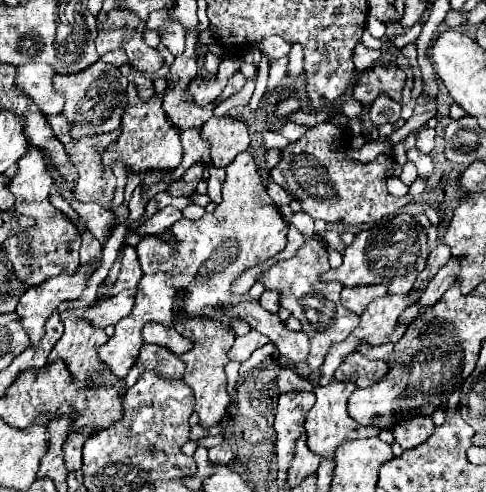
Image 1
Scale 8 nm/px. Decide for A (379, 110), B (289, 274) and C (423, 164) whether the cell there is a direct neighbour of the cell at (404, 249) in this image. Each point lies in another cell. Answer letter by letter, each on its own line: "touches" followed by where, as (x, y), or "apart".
A: apart
B: touches (330, 281)
C: apart

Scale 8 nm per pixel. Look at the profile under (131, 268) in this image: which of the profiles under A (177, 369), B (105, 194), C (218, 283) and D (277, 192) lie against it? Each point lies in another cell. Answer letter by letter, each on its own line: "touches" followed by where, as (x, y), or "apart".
A: apart
B: apart
C: touches (140, 266)
D: apart

